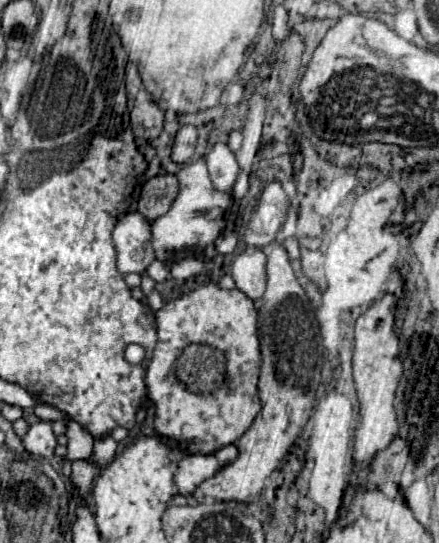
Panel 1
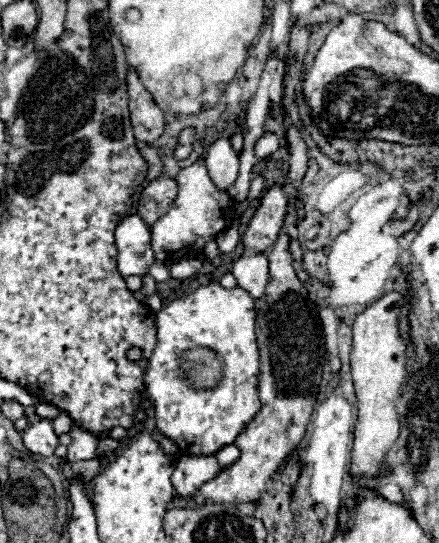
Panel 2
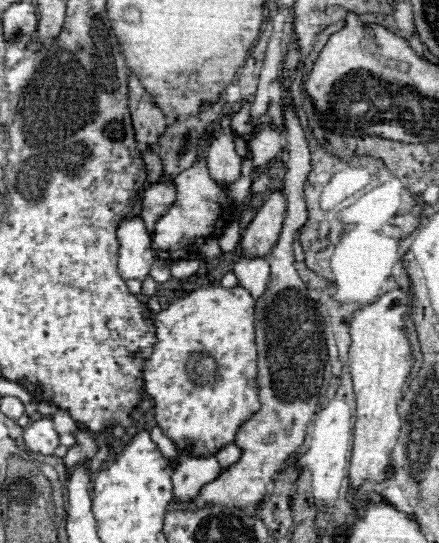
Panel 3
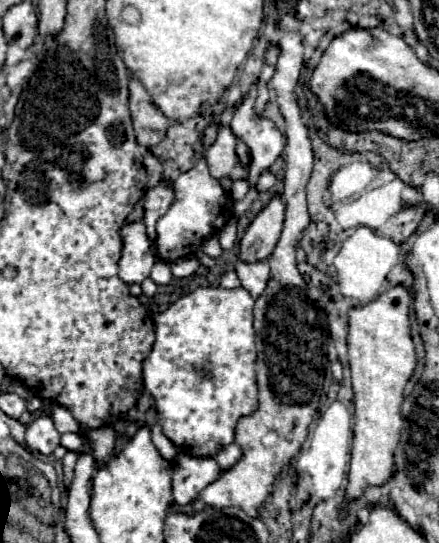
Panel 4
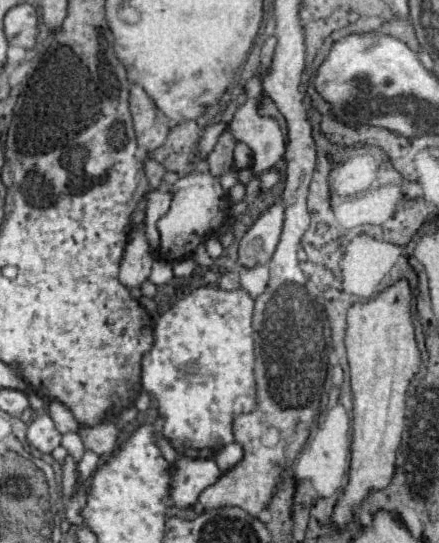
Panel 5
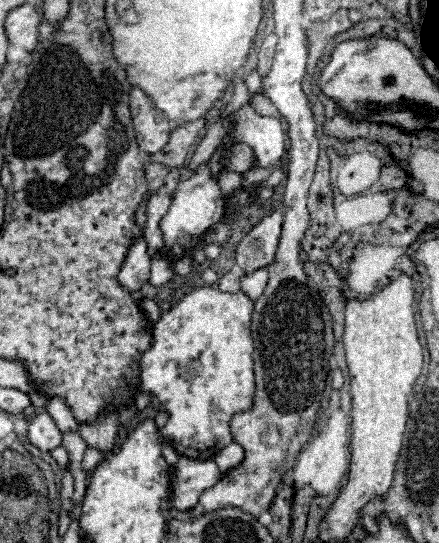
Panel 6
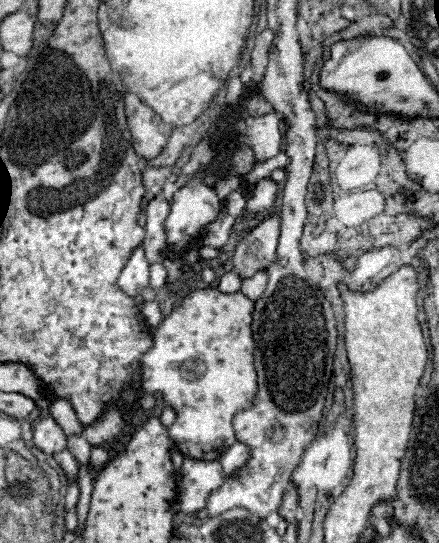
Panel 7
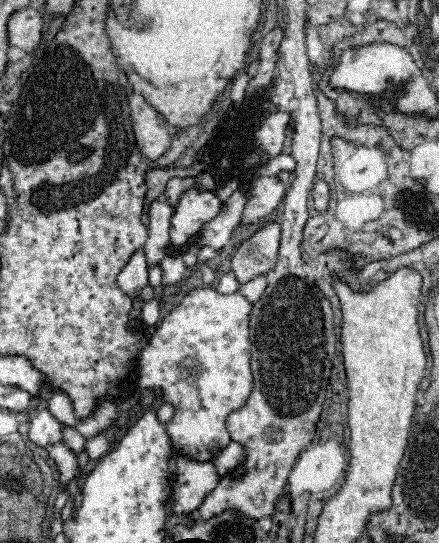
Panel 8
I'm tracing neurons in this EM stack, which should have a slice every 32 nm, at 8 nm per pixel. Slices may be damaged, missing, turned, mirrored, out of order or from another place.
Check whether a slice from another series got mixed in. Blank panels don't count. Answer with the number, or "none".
none

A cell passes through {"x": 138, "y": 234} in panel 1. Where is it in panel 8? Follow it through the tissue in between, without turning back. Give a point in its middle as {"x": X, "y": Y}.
{"x": 132, "y": 279}

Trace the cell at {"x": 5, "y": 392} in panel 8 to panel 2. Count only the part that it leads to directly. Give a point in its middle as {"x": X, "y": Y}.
{"x": 10, "y": 410}

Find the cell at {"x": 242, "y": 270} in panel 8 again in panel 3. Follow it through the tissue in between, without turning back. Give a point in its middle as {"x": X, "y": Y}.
{"x": 262, "y": 236}

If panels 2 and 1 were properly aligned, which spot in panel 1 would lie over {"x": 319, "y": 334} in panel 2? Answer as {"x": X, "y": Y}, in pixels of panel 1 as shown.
{"x": 319, "y": 334}

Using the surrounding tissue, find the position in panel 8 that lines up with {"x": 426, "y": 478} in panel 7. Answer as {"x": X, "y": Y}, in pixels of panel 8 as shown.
{"x": 420, "y": 484}

